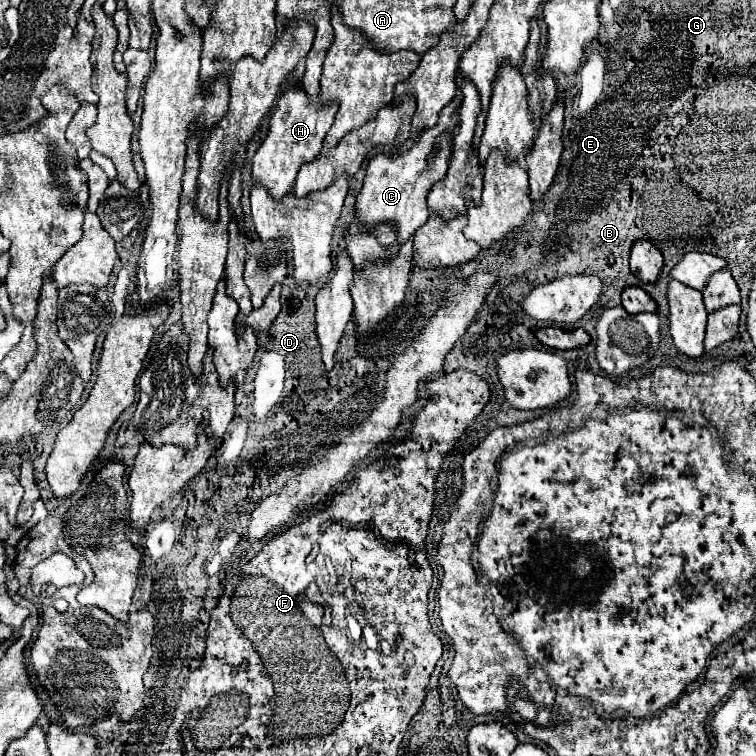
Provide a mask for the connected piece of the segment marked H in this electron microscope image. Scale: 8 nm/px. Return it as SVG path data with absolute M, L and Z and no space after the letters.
M302 85L286 89L270 115L268 137L260 143L252 159L252 185L266 187L270 197L276 201L284 199L294 187L300 165L310 163L320 155L322 135L330 129L330 119L334 119L334 107L326 107L326 111L322 111L322 107L318 107L318 99L310 103Z

